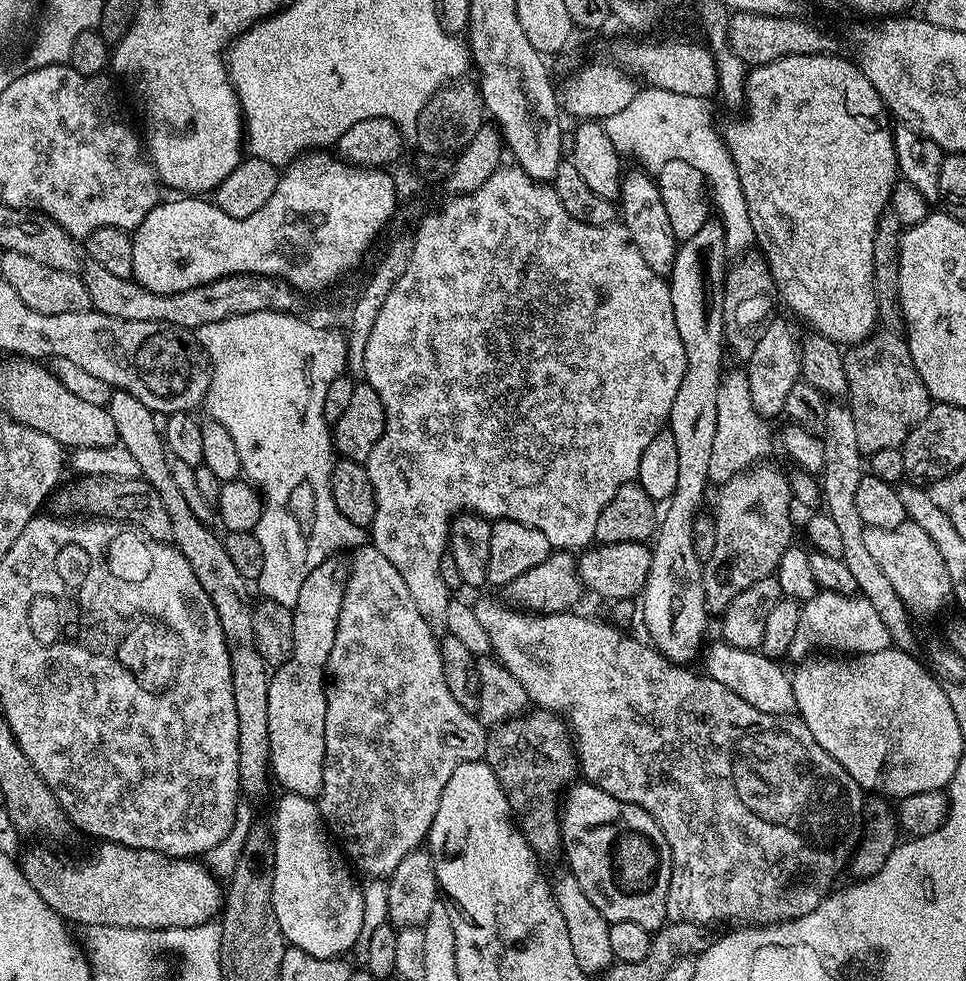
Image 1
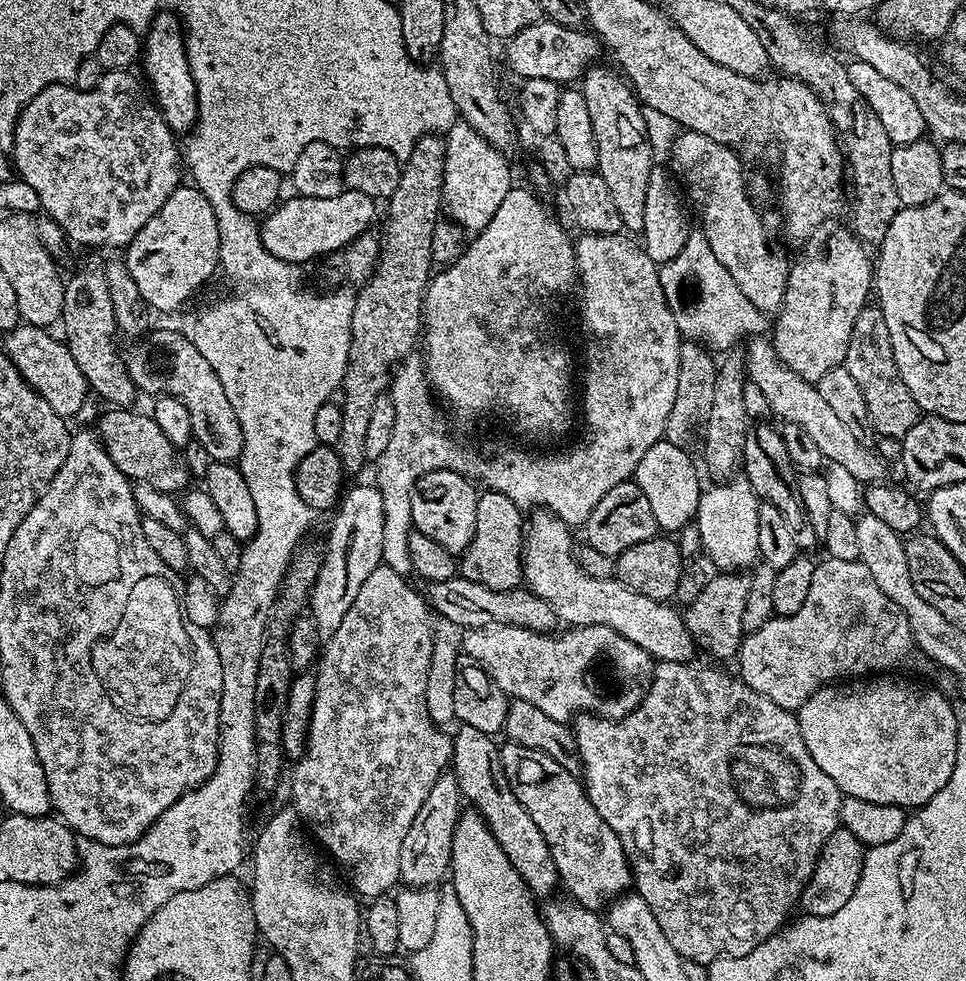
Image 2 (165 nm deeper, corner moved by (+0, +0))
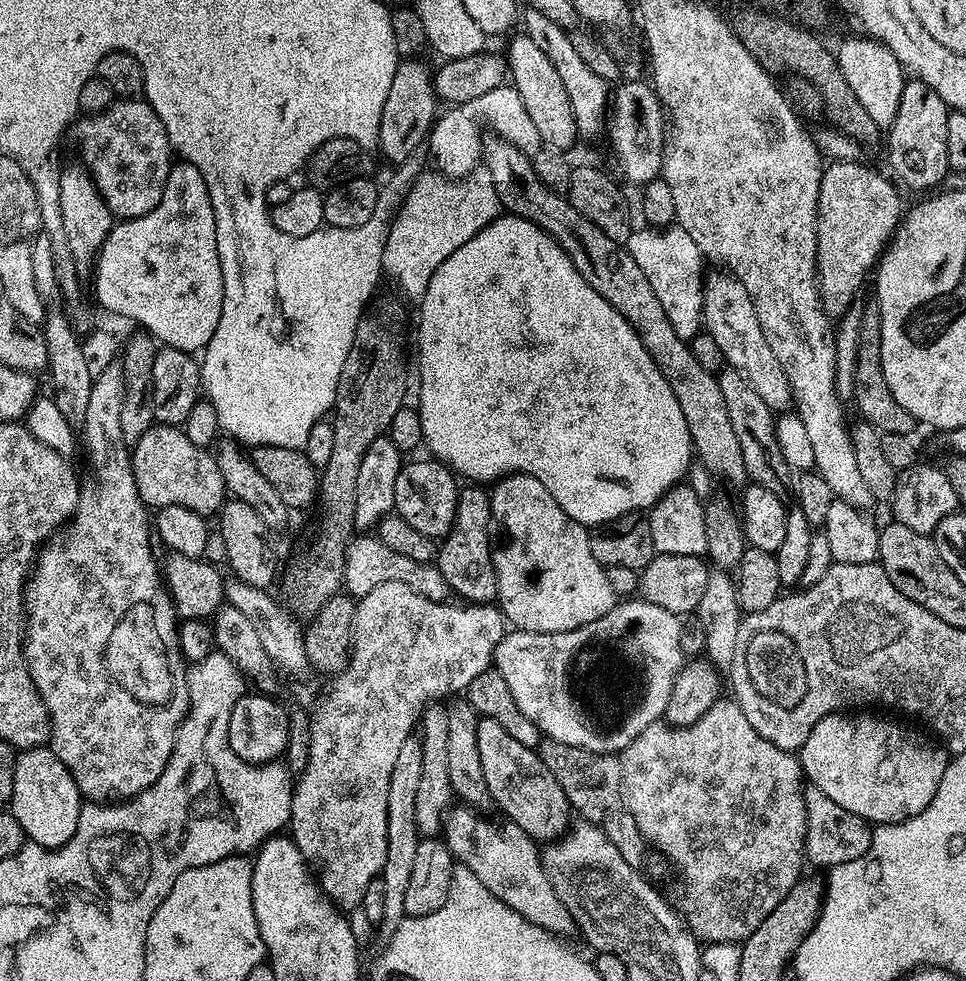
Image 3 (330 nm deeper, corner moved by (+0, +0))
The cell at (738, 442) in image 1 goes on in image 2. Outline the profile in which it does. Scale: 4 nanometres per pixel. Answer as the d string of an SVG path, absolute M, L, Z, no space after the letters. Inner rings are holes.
M743 474L713 483L711 486L713 488L705 487L700 493L694 521L694 527L700 535L703 555L706 554L712 559L711 567L716 570L751 569L760 560L758 512L762 503L761 497L756 495L756 491Z

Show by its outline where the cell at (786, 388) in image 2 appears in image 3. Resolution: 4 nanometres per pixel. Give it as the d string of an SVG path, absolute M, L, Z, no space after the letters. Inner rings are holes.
M727 270L709 271L704 277L704 319L703 327L718 342L718 350L722 350L724 364L738 370L750 386L774 410L784 410L793 403L792 391L788 389L788 379L774 358L774 350L770 350L770 342L766 342L766 334L762 334L762 326L758 322L758 314L754 310L754 302L750 294L746 294L746 286Z

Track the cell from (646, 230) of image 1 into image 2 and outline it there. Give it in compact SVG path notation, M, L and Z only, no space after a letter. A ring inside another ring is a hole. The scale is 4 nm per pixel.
M593 66L579 81L578 90L590 114L598 162L595 171L610 189L610 199L618 209L621 225L636 234L643 233L646 214L646 186L654 167L654 153L646 134L644 108L627 80L617 71Z

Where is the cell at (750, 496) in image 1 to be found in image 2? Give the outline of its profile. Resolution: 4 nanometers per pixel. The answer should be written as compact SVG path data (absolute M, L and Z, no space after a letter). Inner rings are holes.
M716 574L711 577L706 590L697 600L683 609L684 624L690 630L693 640L701 649L720 660L728 660L737 655L740 642L746 633L742 626L742 614L746 610L749 577L744 574Z

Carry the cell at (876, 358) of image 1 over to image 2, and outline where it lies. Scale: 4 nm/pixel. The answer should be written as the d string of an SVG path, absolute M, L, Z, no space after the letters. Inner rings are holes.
M865 306L858 314L842 366L853 376L854 382L858 382L862 398L866 398L866 410L870 410L870 422L877 437L903 438L922 413L914 402L914 394L906 390L902 374L898 374L898 362L894 362L894 346L890 346L890 330L879 306Z

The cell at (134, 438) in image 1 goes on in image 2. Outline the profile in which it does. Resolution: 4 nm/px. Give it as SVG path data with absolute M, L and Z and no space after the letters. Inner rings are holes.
M96 254L89 256L92 257L81 266L76 276L67 277L64 286L62 339L68 345L70 354L74 354L74 362L78 362L78 370L82 370L89 389L101 401L104 399L105 405L131 409L138 397L138 389L128 373L124 352L116 345L118 329L114 302L110 302L110 290L106 284L105 261L99 260Z

